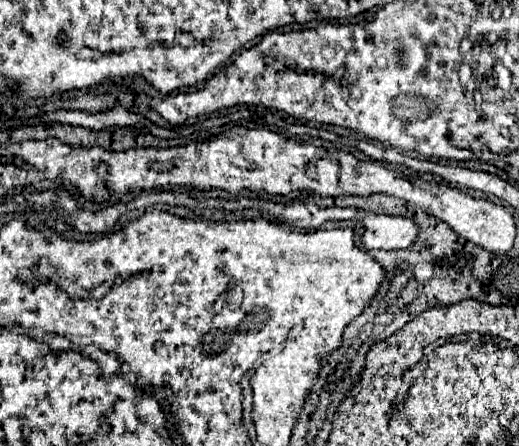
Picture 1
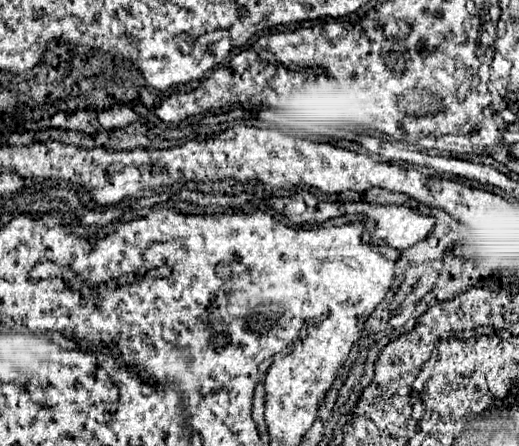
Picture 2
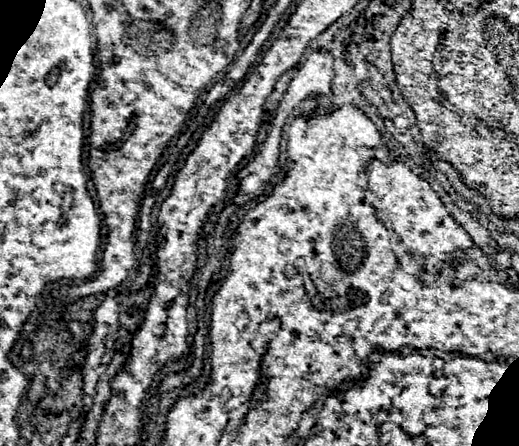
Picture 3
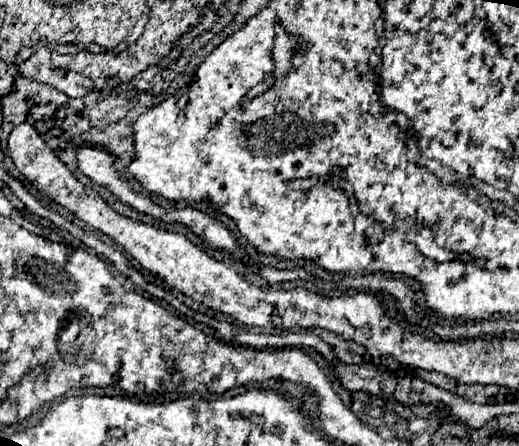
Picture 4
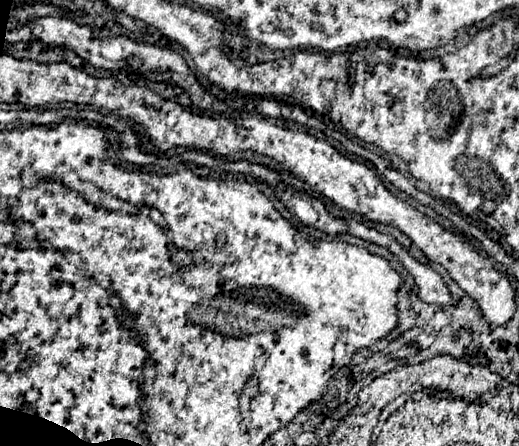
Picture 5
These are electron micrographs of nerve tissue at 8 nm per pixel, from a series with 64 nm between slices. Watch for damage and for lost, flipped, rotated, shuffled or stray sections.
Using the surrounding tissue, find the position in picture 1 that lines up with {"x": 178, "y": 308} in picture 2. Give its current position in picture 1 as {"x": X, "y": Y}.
{"x": 175, "y": 305}

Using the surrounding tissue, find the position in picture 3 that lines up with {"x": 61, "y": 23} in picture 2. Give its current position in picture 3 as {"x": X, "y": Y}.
{"x": 4, "y": 341}

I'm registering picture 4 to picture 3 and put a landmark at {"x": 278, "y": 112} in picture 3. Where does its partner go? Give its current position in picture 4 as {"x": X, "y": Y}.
{"x": 148, "y": 206}

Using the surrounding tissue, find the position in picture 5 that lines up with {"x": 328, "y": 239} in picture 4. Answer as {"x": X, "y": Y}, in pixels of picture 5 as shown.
{"x": 191, "y": 206}

